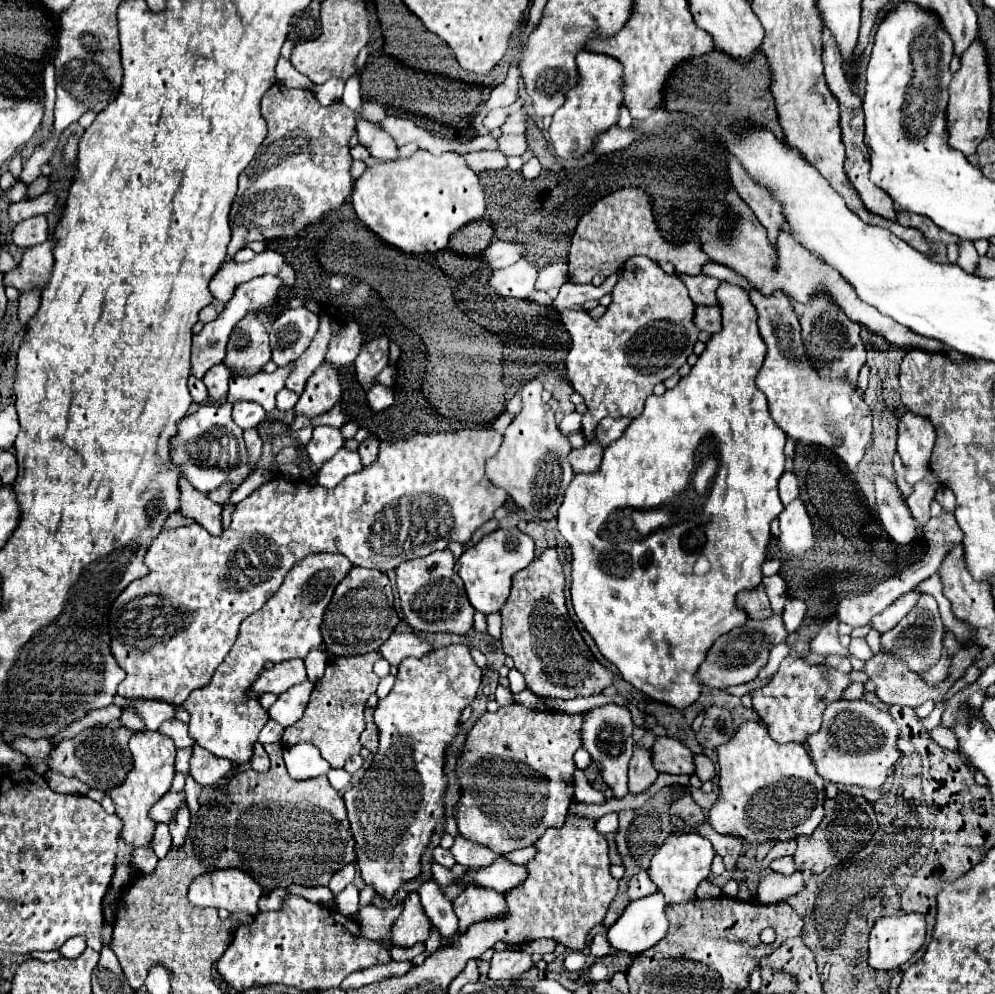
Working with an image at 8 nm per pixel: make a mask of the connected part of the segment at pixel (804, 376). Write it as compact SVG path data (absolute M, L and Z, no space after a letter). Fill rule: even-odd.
M751 288L749 300L757 310L757 326L759 326L763 342L767 344L767 356L759 370L757 386L767 396L771 418L783 430L783 434L787 438L795 440L795 444L823 446L823 448L831 450L833 454L837 454L847 464L847 468L855 468L861 462L865 448L871 440L871 410L863 402L863 396L857 392L855 384L851 384L849 380L829 380L829 378L823 378L817 374L813 362L807 358L807 350L801 340L801 326L799 326L797 314L795 314L789 298L781 290L765 296L757 288Z

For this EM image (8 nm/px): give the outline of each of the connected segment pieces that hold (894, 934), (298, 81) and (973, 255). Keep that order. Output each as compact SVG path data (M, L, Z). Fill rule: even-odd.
M897 912L895 916L879 918L873 926L869 940L869 960L867 964L875 970L895 970L905 964L925 942L925 918L921 914Z
M279 62L277 64L277 80L291 86L291 88L313 88L313 82L309 82L307 76L299 74L291 64L287 62Z
M959 242L957 266L961 266L967 274L975 274L977 264L979 264L979 254L977 254L973 242Z

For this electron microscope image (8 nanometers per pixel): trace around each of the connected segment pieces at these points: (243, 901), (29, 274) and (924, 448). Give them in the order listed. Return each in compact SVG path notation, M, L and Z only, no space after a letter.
M223 868L197 876L189 886L187 898L195 906L213 906L255 916L259 912L257 902L261 894L263 888L249 874L237 868Z
M53 240L27 248L21 264L13 272L5 274L5 284L13 284L19 292L29 290L33 284L43 288L53 270L51 250L53 250Z
M907 412L897 426L897 454L905 464L905 480L917 484L927 474L933 450L933 424L913 412Z

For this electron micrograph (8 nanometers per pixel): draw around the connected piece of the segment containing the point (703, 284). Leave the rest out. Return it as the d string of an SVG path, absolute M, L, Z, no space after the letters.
M699 274L699 276L681 276L681 280L685 282L691 300L699 306L715 306L717 304L717 286L721 284L717 278L711 278L707 274Z

